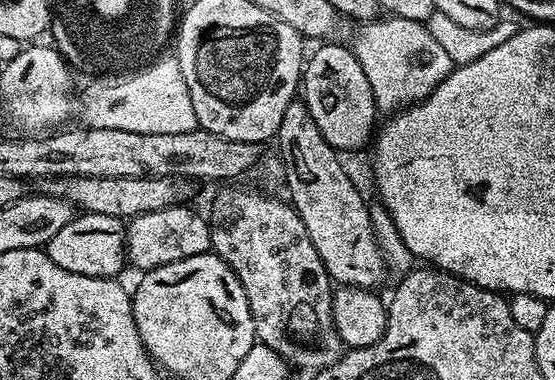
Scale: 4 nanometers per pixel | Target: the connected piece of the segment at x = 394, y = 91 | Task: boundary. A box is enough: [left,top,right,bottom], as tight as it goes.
[351,16,455,114]

